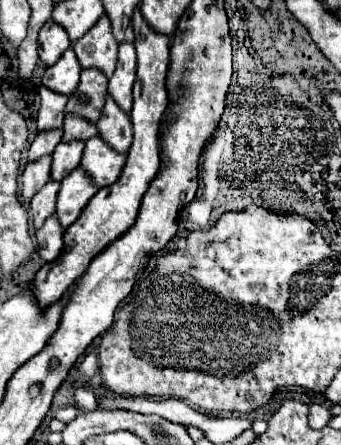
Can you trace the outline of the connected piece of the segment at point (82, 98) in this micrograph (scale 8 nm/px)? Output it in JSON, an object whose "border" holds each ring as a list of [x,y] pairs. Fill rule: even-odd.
{"border":[[[96,67],[82,69],[80,83],[68,99],[66,113],[78,113],[96,123],[104,107],[106,89],[108,89],[108,77],[100,69]]]}

